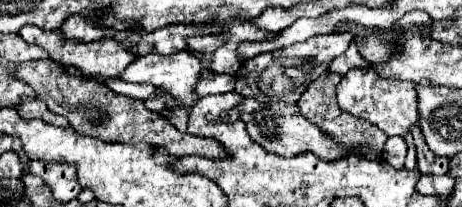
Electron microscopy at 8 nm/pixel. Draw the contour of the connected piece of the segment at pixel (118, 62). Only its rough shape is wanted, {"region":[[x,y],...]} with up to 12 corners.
{"region":[[23,26],[19,36],[85,76],[119,78],[135,60],[119,42],[63,42]]}

